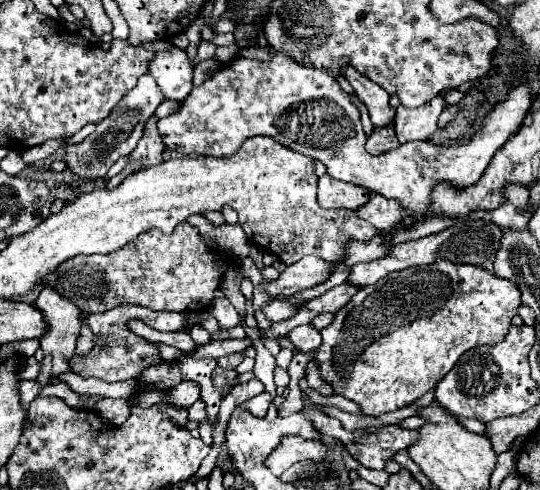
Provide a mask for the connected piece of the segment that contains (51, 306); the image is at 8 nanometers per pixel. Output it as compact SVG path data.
M43 288L39 298L37 298L37 308L41 310L45 324L47 324L47 332L41 336L41 350L45 352L45 360L41 362L41 372L37 382L39 384L49 384L53 378L57 378L59 374L69 370L69 354L75 352L75 340L79 336L79 310L77 306L73 306L73 302L65 302L65 298L61 298L59 294L53 294L53 290Z

